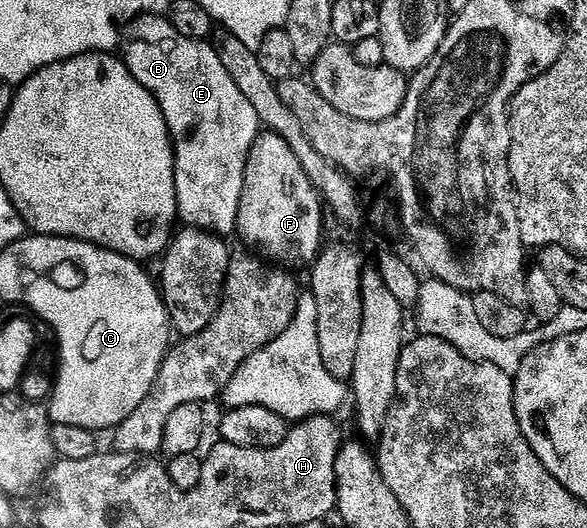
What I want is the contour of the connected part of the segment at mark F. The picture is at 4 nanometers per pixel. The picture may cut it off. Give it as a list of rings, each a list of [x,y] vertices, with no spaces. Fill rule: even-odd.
[[[264,132],[257,142],[255,139],[251,143],[244,189],[248,194],[242,192],[235,241],[244,244],[244,230],[248,230],[252,248],[261,250],[259,253],[265,259],[288,268],[314,263],[322,249],[320,237],[326,234],[326,214],[320,211],[322,195],[282,136]],[[252,178],[256,178],[256,182],[252,182]],[[252,190],[256,190],[256,198],[252,198]]]

